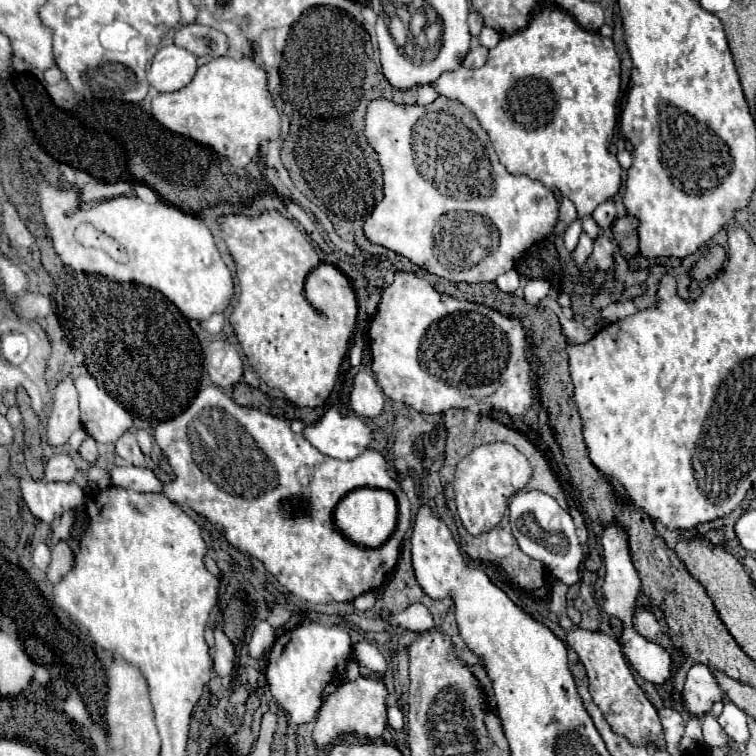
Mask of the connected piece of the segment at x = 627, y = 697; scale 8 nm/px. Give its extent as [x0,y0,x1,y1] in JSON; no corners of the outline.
[567,627,665,751]

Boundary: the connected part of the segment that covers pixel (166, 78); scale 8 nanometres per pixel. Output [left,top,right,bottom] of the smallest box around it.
[147,47,197,93]

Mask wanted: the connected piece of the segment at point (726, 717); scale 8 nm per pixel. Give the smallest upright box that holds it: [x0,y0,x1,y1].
[719,701,749,743]

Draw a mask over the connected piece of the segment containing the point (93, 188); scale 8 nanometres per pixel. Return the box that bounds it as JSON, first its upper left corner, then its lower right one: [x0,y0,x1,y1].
[81,181,131,203]

